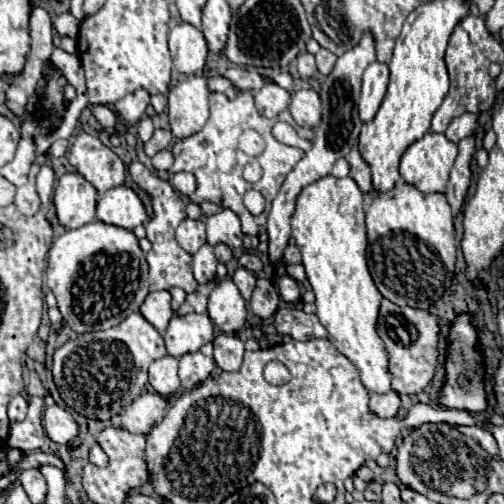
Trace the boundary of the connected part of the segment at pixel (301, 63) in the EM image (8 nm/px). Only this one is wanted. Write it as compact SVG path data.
M303 53L303 55L297 57L297 71L299 71L301 79L311 79L317 73L315 59L313 59L311 53Z

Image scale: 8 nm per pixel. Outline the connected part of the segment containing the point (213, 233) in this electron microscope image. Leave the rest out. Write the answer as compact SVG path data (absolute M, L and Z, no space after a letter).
M223 209L219 215L211 215L207 219L207 243L213 247L217 243L225 243L231 249L243 245L241 223L231 209Z

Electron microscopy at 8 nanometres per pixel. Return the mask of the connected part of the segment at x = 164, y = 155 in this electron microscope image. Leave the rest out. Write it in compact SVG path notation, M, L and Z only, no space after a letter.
M169 149L159 151L159 153L151 159L151 165L153 165L157 171L169 171L171 165L173 165L173 153L171 153Z

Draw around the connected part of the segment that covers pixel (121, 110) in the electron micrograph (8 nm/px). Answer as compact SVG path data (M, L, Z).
M143 89L139 91L133 91L129 95L125 95L121 101L117 101L113 105L115 109L115 115L117 115L117 121L125 127L133 127L137 125L139 117L145 113L145 107L149 105L149 93L145 93Z

